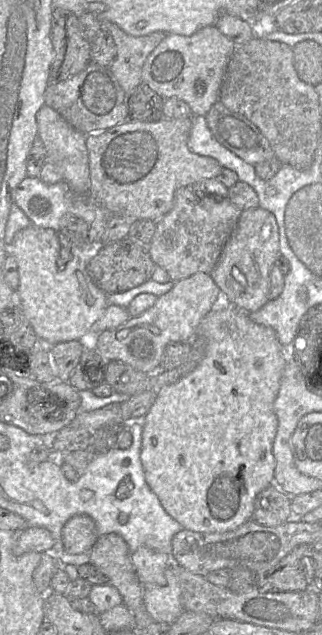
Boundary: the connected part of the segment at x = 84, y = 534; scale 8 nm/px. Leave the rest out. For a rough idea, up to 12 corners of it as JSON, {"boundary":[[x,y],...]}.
{"boundary":[[71,517],[62,529],[64,550],[88,553],[98,537],[94,520]]}

